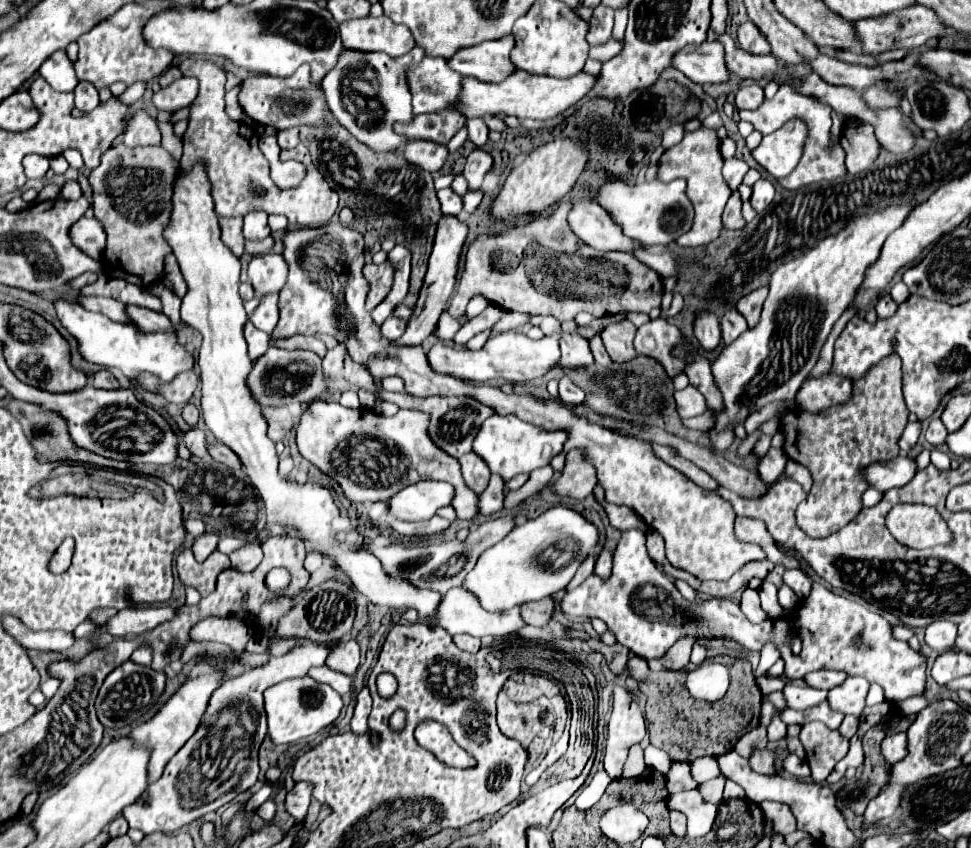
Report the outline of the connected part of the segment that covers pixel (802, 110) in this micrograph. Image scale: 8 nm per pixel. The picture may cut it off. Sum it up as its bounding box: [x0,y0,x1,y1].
[739,84,847,190]

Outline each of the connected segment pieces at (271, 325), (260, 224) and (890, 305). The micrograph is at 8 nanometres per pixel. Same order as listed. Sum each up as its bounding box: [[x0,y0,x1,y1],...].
[[251,294,279,334],[243,212,271,240],[875,294,897,318]]

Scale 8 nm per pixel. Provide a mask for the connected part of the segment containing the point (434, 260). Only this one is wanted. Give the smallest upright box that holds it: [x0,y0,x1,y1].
[391,216,469,348]

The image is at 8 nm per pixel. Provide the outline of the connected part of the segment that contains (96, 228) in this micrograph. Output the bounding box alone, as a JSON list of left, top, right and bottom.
[71,218,105,260]

